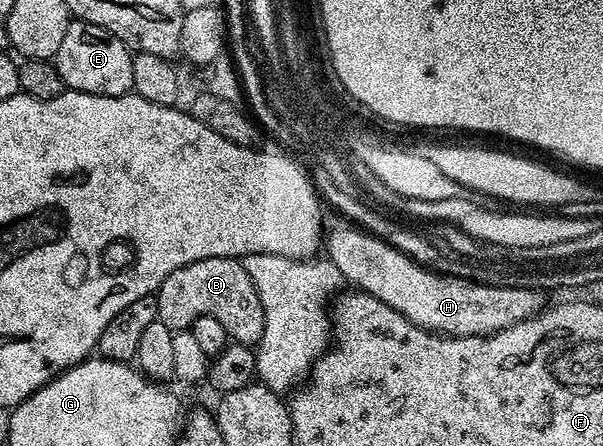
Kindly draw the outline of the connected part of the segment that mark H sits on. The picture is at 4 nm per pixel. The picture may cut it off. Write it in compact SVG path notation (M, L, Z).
M359 227L351 229L335 229L326 234L325 257L341 271L344 282L354 287L360 293L368 293L381 303L393 307L393 311L401 311L405 319L423 329L430 329L433 333L441 333L449 337L485 337L505 327L515 325L518 321L524 321L534 317L544 308L544 294L537 289L510 289L507 285L488 285L475 279L444 275L439 271L432 271L428 266L419 264L414 257L409 257L387 244L382 237L374 233L364 231Z

